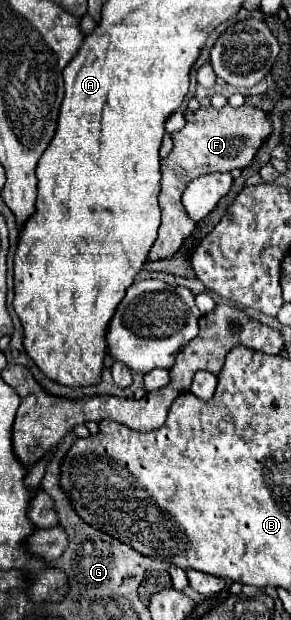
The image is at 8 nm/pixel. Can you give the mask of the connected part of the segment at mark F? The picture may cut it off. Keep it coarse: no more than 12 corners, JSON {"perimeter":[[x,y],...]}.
{"perimeter":[[262,109],[184,111],[162,159],[162,225],[172,257],[196,227],[180,201],[204,173],[250,165],[272,131]]}

